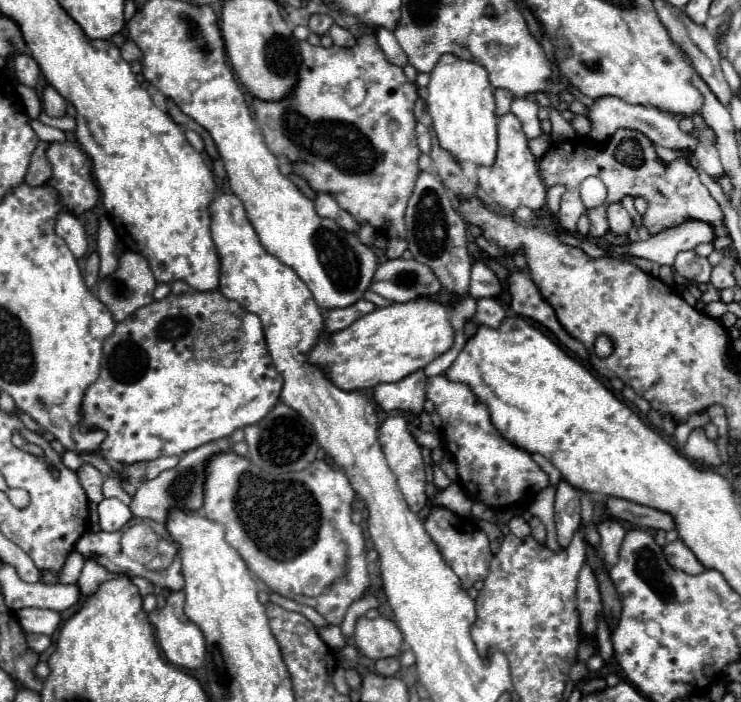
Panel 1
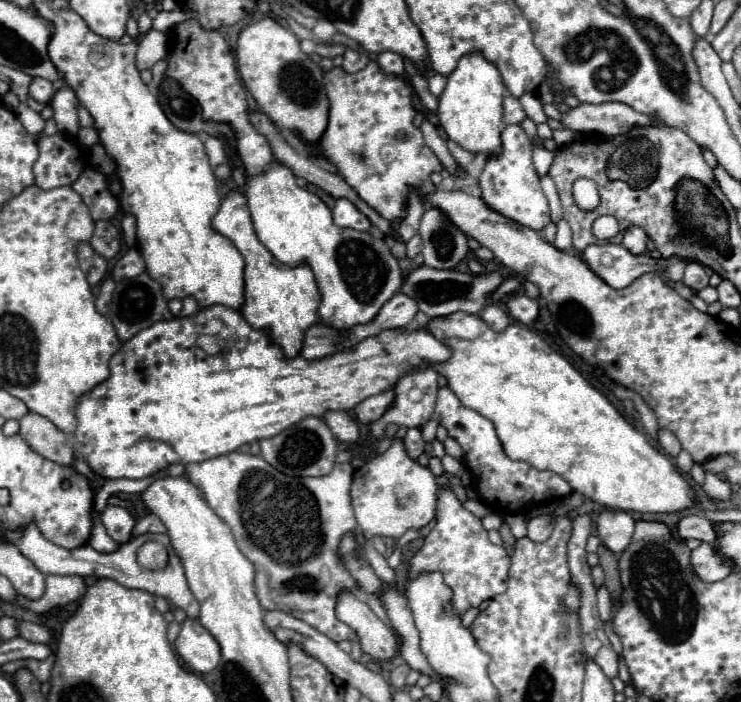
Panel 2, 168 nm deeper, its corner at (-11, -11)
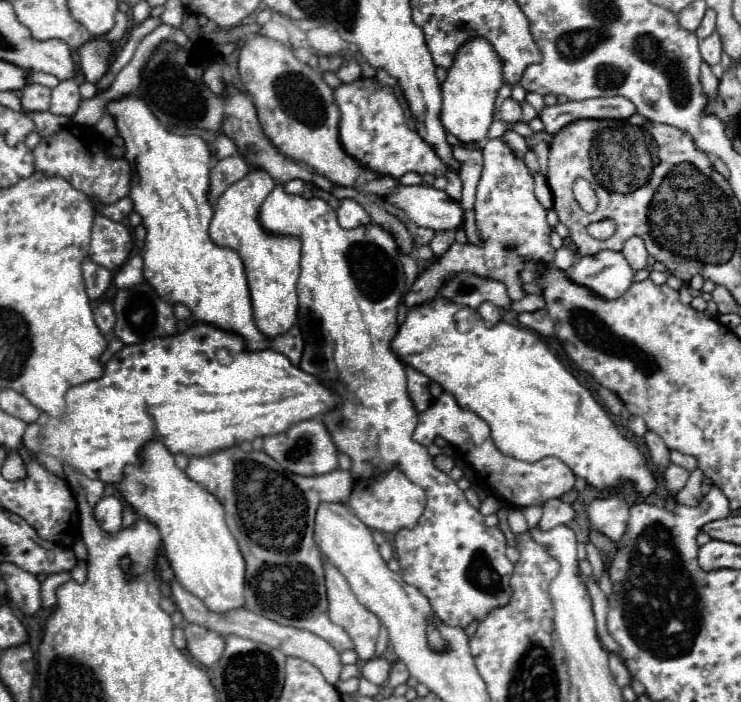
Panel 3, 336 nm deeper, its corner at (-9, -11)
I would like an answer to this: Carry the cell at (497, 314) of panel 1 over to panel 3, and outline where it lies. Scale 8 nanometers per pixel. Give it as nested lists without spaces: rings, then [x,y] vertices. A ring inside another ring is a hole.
[[[483,303],[477,311],[479,311],[479,315],[483,317],[483,321],[487,325],[495,325],[495,323],[501,321],[501,313],[499,313],[499,309],[493,303]]]

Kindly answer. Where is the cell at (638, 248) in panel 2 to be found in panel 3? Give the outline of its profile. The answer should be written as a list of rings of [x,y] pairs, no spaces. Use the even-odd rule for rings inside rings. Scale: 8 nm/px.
[[[631,237],[631,239],[627,239],[627,241],[625,241],[625,247],[623,247],[623,255],[625,255],[625,259],[629,261],[629,265],[631,265],[635,271],[647,267],[647,257],[649,257],[649,253],[647,253],[645,243],[643,243],[641,237]]]

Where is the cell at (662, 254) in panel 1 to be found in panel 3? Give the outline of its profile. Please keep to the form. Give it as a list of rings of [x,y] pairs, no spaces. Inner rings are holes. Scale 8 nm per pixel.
[[[599,251],[597,255],[581,257],[567,269],[569,279],[589,287],[603,299],[621,297],[633,283],[635,271],[619,251]]]

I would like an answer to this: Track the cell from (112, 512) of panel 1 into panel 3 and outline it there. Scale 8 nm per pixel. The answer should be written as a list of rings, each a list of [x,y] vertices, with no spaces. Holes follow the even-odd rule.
[[[103,497],[95,505],[95,519],[107,533],[117,533],[123,529],[121,511],[123,511],[123,503],[117,497]]]

